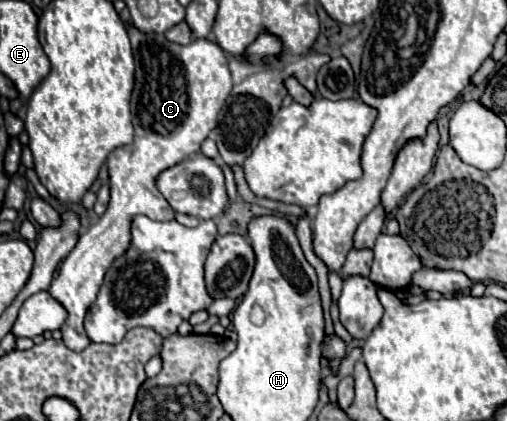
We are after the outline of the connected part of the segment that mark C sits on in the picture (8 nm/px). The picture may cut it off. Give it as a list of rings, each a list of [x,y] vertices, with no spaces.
[[[135,27],[129,29],[129,37],[137,67],[131,97],[135,141],[131,145],[117,147],[109,155],[107,169],[111,201],[107,211],[79,237],[79,243],[65,257],[59,275],[47,289],[49,295],[69,313],[61,333],[63,343],[75,353],[83,351],[91,343],[85,333],[83,319],[95,303],[109,267],[129,249],[133,219],[137,215],[147,215],[155,221],[175,219],[175,211],[171,211],[171,205],[157,189],[157,177],[165,169],[171,169],[201,151],[201,143],[215,129],[217,113],[233,87],[221,47],[207,39],[197,39],[187,47],[179,47],[175,43],[167,43],[165,35],[143,35],[141,31],[135,31]]]

